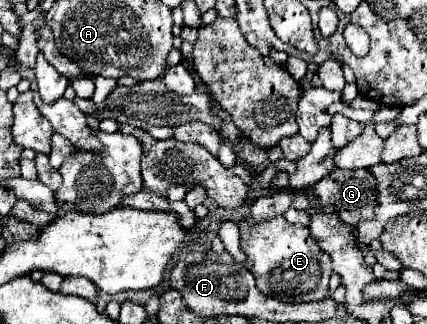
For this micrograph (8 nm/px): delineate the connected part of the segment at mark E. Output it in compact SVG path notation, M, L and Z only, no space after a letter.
M244 217L242 221L238 221L238 229L240 249L246 255L244 267L252 271L252 275L256 277L256 287L266 297L286 303L306 303L324 299L328 295L332 261L310 235L308 227L292 225L284 217L274 217L260 223Z

